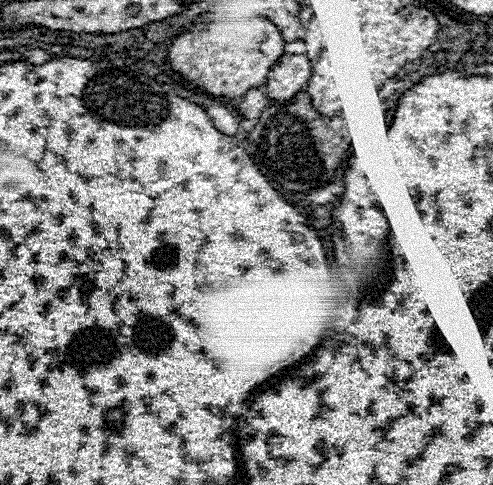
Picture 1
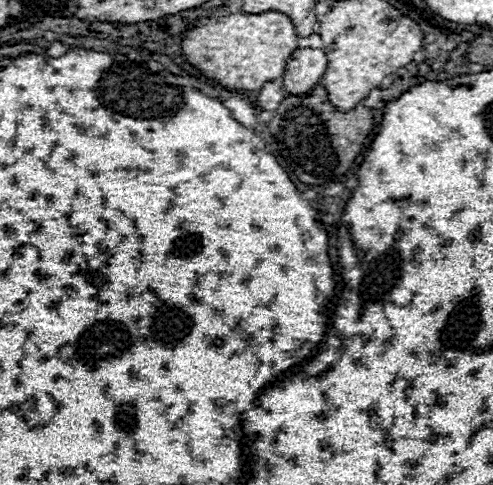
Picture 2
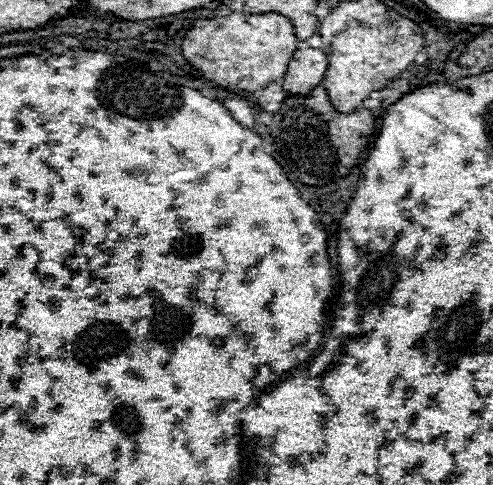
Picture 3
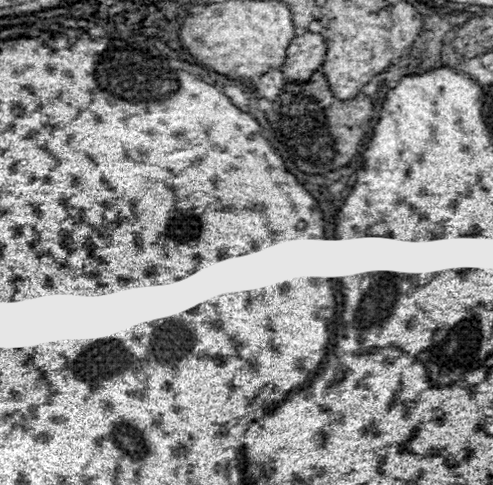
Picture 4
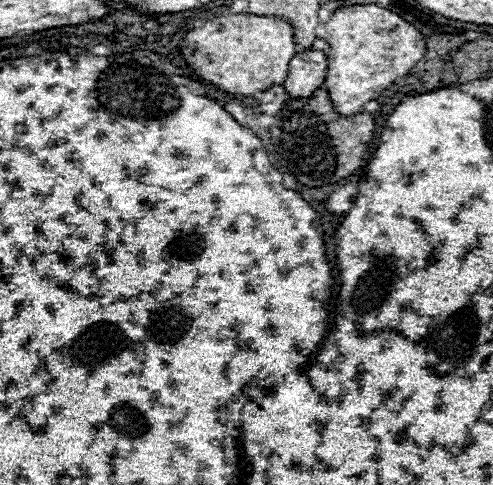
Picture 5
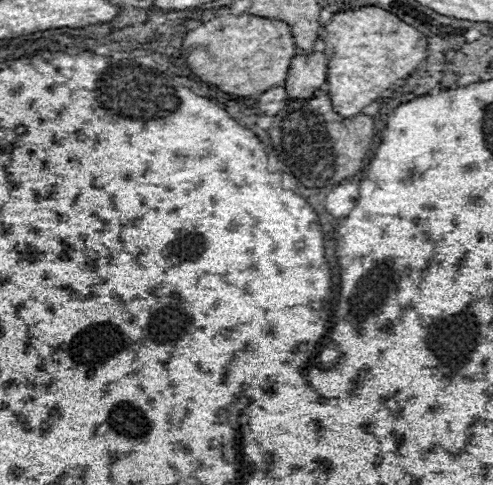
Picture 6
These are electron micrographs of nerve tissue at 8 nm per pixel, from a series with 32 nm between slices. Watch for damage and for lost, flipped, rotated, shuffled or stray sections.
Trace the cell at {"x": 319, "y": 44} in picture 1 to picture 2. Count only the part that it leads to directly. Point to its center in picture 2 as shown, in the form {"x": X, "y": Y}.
{"x": 366, "y": 39}

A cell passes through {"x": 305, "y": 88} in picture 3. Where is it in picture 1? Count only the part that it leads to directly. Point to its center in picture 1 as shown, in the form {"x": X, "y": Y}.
{"x": 287, "y": 78}

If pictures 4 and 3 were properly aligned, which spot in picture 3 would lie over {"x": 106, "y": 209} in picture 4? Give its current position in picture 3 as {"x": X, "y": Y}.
{"x": 108, "y": 228}

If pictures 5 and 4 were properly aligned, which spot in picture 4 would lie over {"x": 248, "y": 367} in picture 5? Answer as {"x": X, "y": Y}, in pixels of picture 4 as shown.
{"x": 250, "y": 388}

